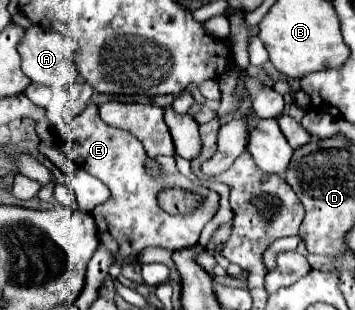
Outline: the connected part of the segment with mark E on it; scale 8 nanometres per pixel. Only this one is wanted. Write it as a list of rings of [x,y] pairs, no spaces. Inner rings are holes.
[[[89,104],[83,114],[73,118],[69,124],[61,124],[55,128],[58,136],[57,144],[65,143],[64,151],[69,152],[69,158],[77,168],[85,168],[85,172],[97,176],[109,190],[111,198],[105,204],[93,208],[91,216],[95,218],[95,228],[99,242],[111,252],[113,262],[139,262],[139,256],[145,248],[165,248],[165,250],[181,250],[197,244],[203,226],[215,216],[219,208],[221,196],[203,186],[195,186],[191,180],[185,180],[177,170],[175,160],[169,156],[157,156],[157,164],[161,166],[161,174],[149,174],[145,162],[149,160],[143,144],[125,130],[107,126],[97,112],[95,104]],[[163,188],[187,188],[193,192],[201,192],[205,196],[205,206],[187,216],[171,216],[163,212],[155,196]]]

